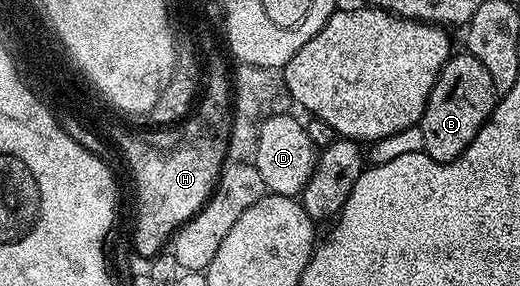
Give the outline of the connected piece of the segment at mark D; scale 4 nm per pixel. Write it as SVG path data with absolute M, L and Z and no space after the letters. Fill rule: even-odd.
M277 111L258 125L252 157L254 169L260 171L260 179L264 179L267 194L297 198L314 173L316 146L308 139L308 131L301 120L298 122L283 111Z

